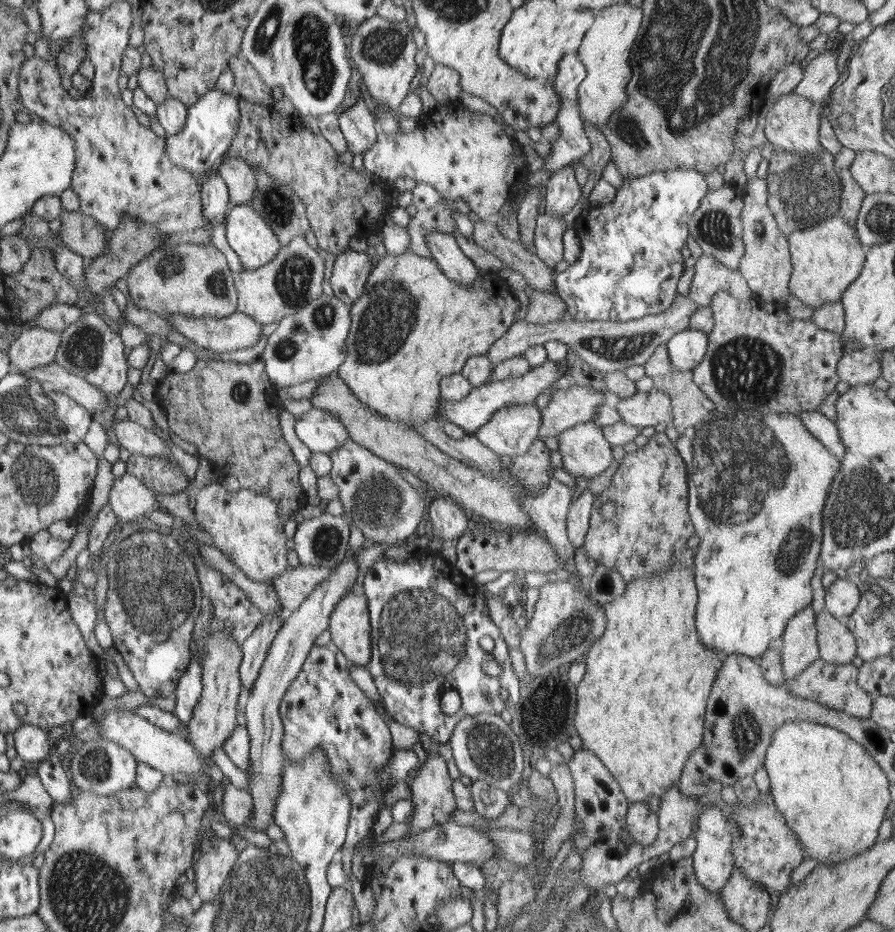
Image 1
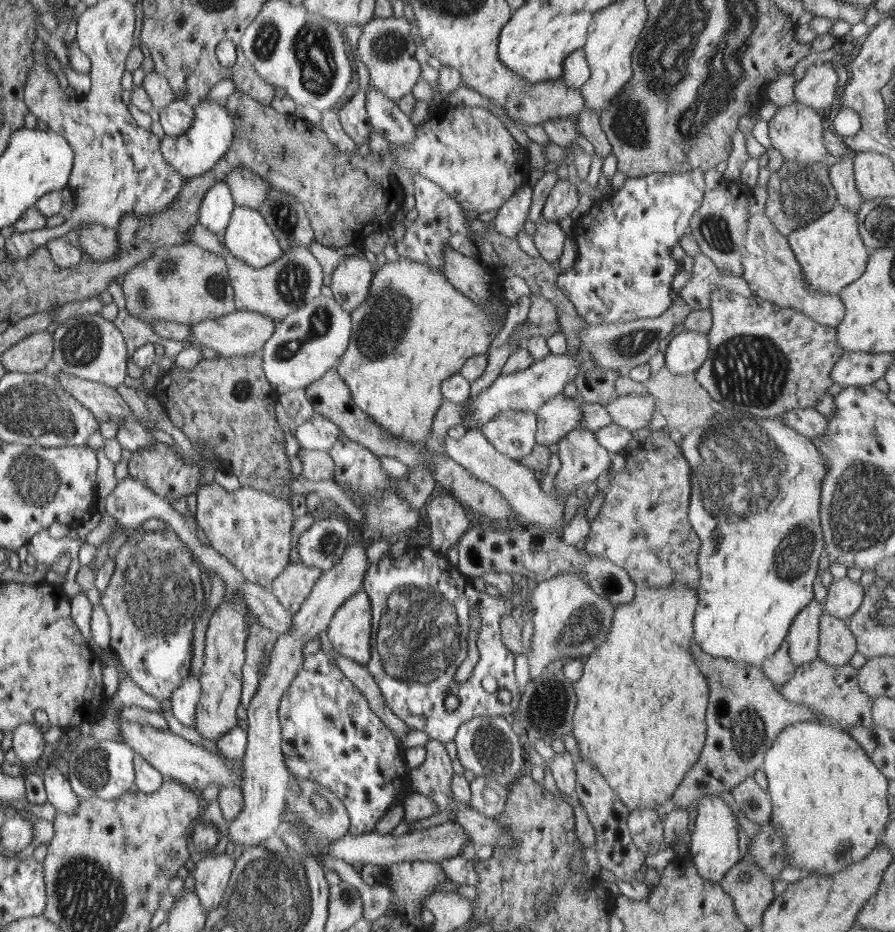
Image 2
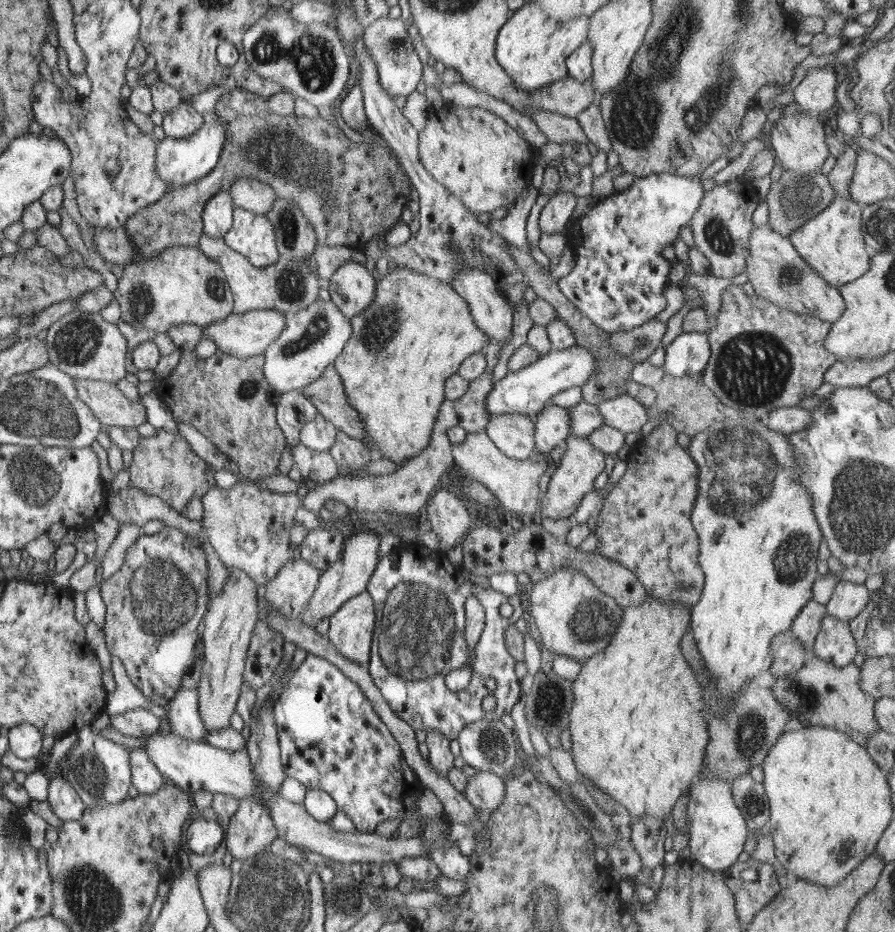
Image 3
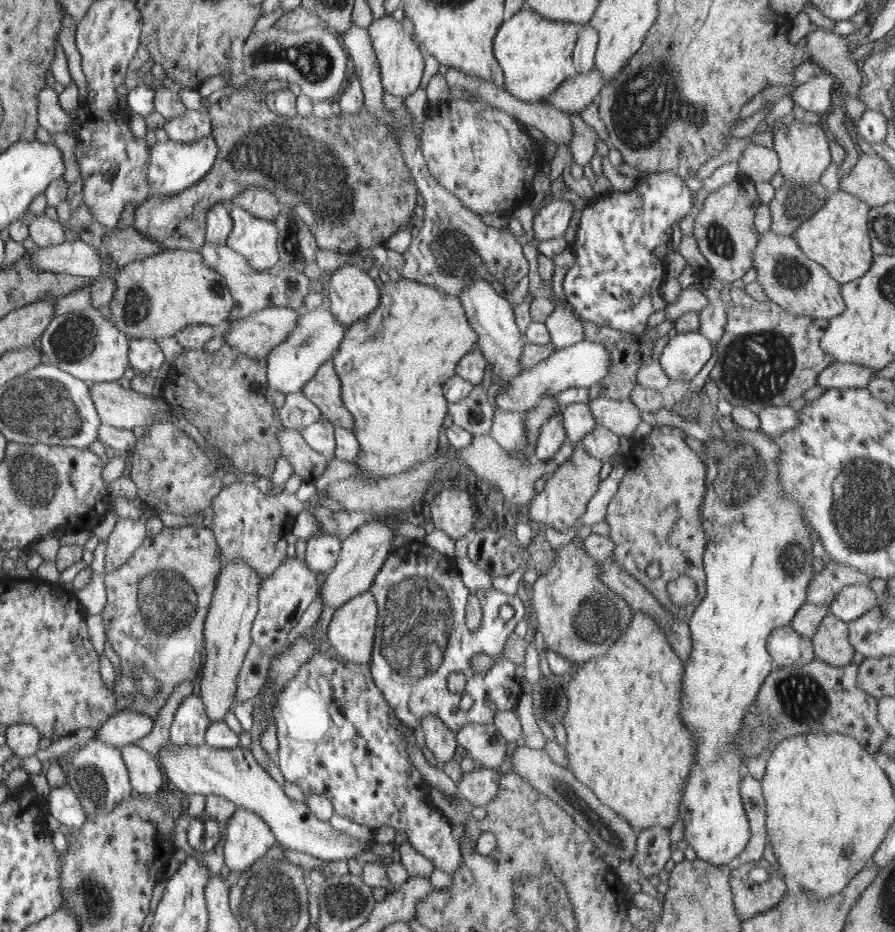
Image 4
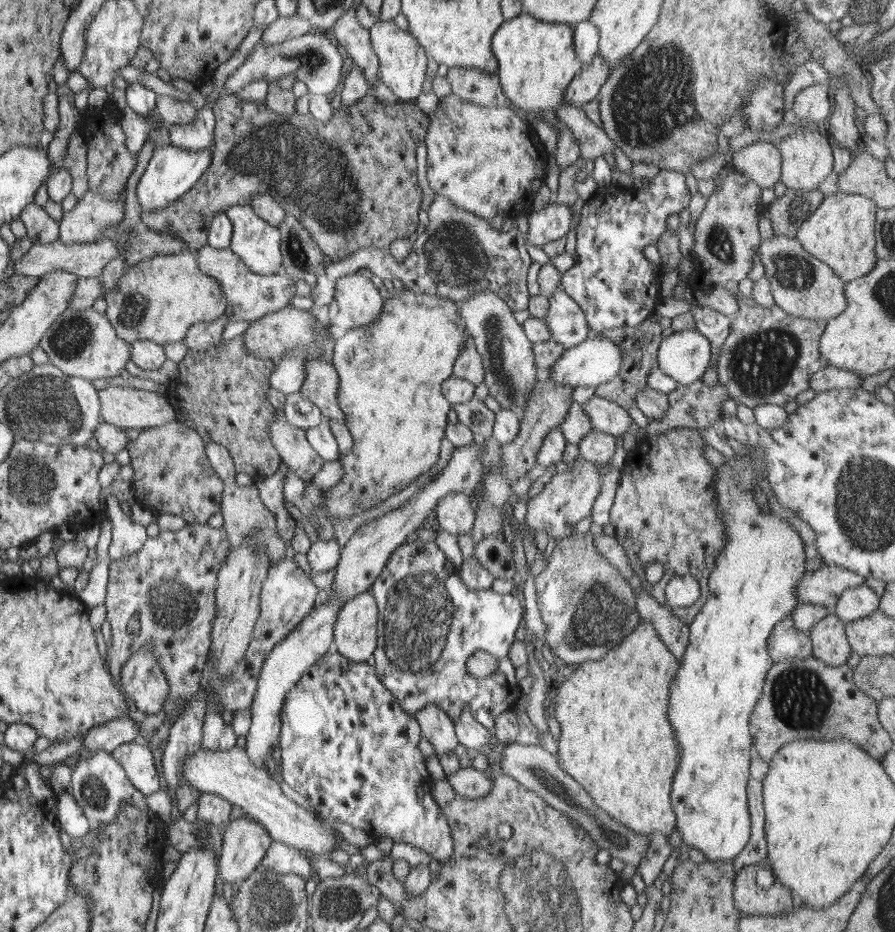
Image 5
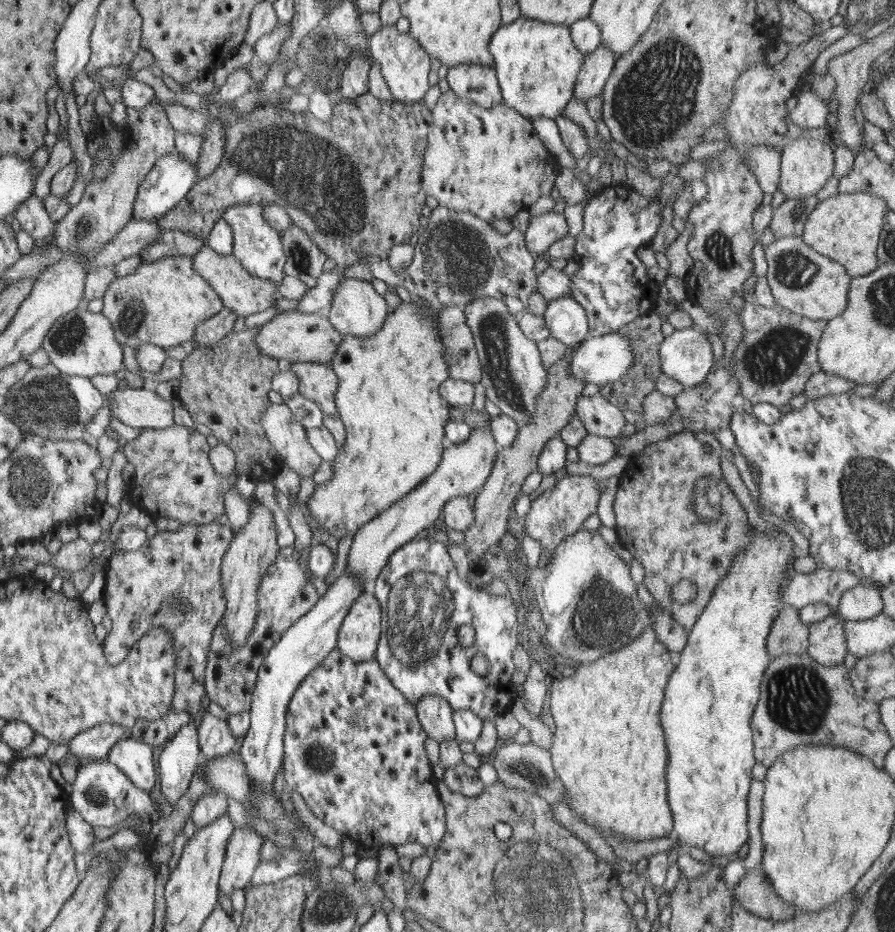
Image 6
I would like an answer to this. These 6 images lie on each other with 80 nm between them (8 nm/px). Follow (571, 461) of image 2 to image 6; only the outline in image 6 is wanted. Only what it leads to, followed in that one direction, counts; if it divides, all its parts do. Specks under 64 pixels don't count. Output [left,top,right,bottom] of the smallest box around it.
[523,475,600,555]

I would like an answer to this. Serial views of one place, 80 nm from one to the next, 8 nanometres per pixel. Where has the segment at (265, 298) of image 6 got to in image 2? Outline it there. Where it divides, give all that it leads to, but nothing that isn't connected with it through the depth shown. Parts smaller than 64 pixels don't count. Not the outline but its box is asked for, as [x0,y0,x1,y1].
[185,223,325,322]

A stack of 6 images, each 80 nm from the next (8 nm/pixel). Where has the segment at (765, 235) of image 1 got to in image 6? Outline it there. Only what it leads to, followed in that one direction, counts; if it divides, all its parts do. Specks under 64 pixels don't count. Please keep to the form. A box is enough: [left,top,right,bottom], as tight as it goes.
[763,236,850,321]

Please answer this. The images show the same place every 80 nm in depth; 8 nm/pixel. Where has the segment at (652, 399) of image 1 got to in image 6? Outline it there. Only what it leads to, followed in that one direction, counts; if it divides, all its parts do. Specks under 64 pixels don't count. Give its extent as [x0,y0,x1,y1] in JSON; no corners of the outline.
[574,392,626,439]

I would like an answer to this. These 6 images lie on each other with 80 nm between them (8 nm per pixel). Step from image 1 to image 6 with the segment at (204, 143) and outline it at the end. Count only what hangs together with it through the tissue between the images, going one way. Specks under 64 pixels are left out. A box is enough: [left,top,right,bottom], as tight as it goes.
[133,152,197,222]

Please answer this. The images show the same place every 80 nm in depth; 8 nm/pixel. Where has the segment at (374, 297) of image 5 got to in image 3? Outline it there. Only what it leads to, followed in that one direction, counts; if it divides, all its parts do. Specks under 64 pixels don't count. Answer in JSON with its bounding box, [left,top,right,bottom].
[327,262,376,320]

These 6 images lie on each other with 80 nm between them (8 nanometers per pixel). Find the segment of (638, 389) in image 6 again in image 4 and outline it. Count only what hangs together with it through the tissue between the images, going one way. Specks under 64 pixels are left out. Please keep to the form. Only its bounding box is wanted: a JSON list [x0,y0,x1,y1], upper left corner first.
[582,320,650,401]

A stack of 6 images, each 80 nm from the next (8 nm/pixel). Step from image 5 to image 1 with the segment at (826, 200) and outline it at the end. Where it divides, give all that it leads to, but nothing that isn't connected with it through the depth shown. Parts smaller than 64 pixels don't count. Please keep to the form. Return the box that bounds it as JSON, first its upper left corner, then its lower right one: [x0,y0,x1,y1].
[786,212,864,308]

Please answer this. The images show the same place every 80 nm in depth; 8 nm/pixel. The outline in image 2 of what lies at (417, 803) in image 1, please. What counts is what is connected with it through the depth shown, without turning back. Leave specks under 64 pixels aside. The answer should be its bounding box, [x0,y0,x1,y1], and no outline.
[408,739,453,813]

